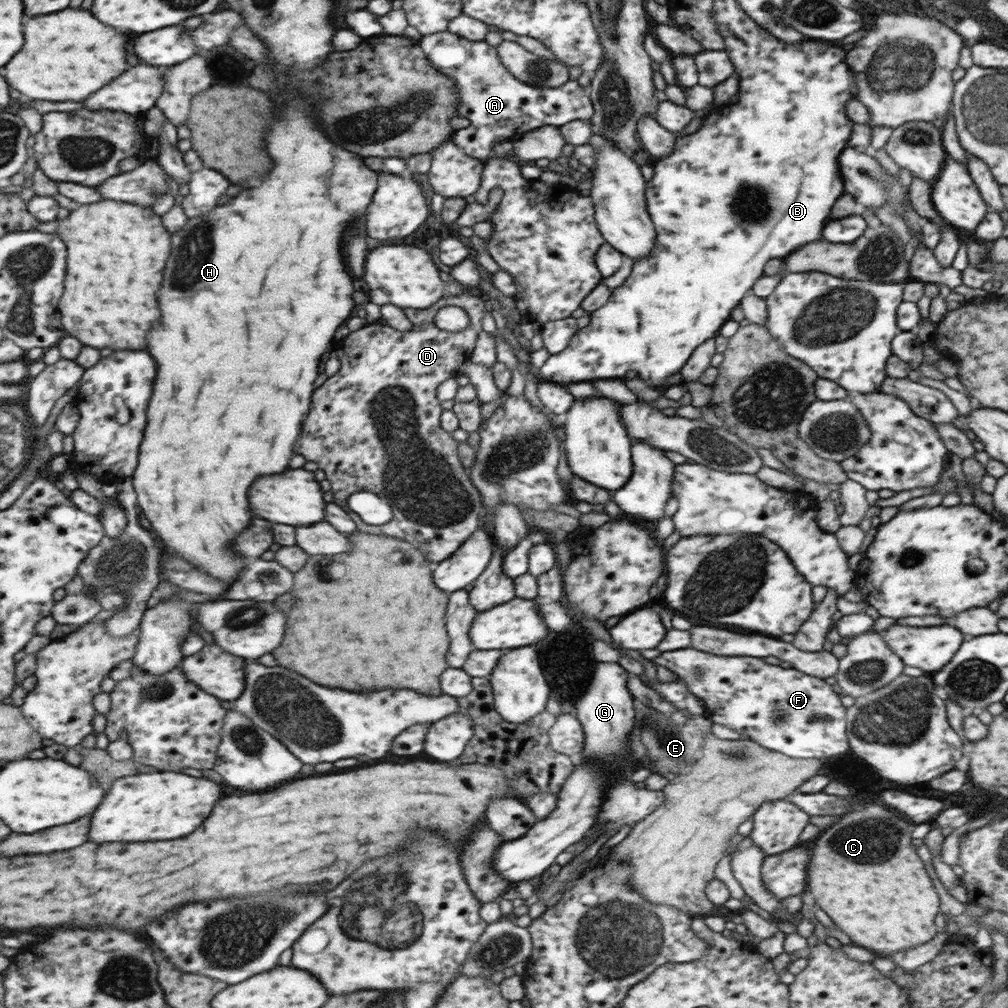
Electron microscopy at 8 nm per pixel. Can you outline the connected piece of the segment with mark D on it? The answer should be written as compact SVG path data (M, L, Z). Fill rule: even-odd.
M463 291L456 296L439 298L435 305L427 309L402 311L411 322L409 330L393 329L380 320L365 324L343 338L341 348L337 348L341 367L315 392L315 402L303 426L301 440L297 442L299 450L295 452L306 460L317 463L318 468L325 472L327 480L331 482L333 502L347 511L357 532L405 540L415 546L415 550L421 552L429 562L441 562L456 552L473 534L473 530L479 526L479 516L483 508L479 502L479 492L475 490L474 484L469 484L469 478L459 464L458 443L449 431L439 428L439 414L442 412L435 397L435 390L441 382L456 376L459 365L468 360L471 350L474 350L473 344L477 344L477 336L482 332L482 319L487 311L487 304ZM444 306L463 308L469 318L467 328L451 332L435 327L433 317L437 310ZM361 491L372 492L387 501L392 518L386 524L374 526L362 523L347 507L347 496Z

